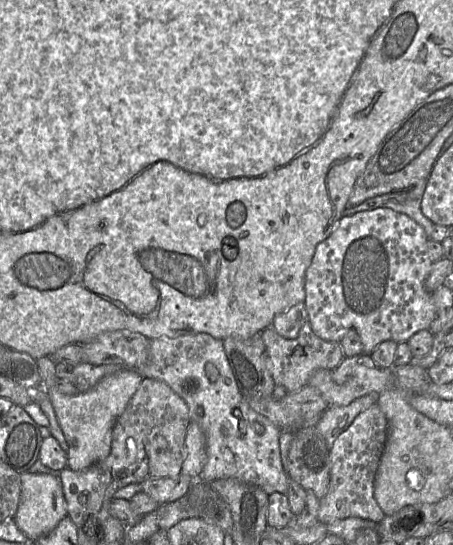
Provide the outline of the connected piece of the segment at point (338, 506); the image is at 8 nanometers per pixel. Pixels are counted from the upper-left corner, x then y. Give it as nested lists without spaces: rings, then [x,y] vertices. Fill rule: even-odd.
[[[378,403],[360,412],[353,422],[336,438],[329,450],[329,486],[324,497],[319,499],[318,522],[328,524],[338,519],[358,517],[378,524],[386,515],[374,498],[374,480],[387,438],[387,420]]]

